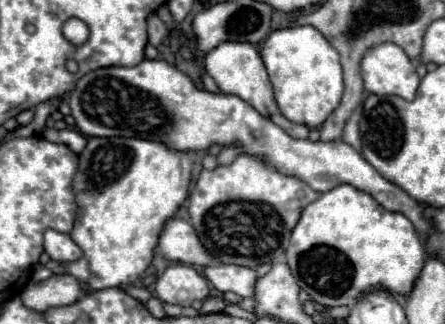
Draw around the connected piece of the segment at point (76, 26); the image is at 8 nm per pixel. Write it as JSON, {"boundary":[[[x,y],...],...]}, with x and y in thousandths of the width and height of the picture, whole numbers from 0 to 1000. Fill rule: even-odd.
{"boundary":[[[160,56],[160,62],[151,62],[146,80],[142,80],[142,105],[146,105],[146,117],[160,123],[164,136],[187,136],[187,130],[196,123],[200,93],[196,93],[196,80],[191,80],[182,62]]]}

